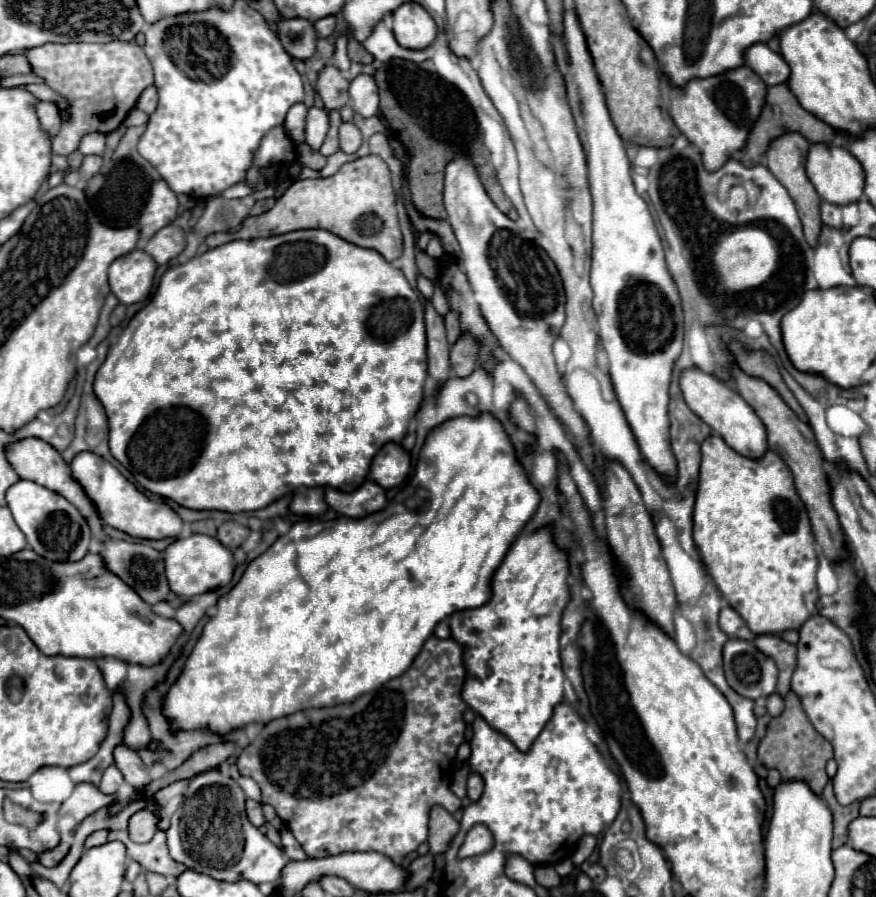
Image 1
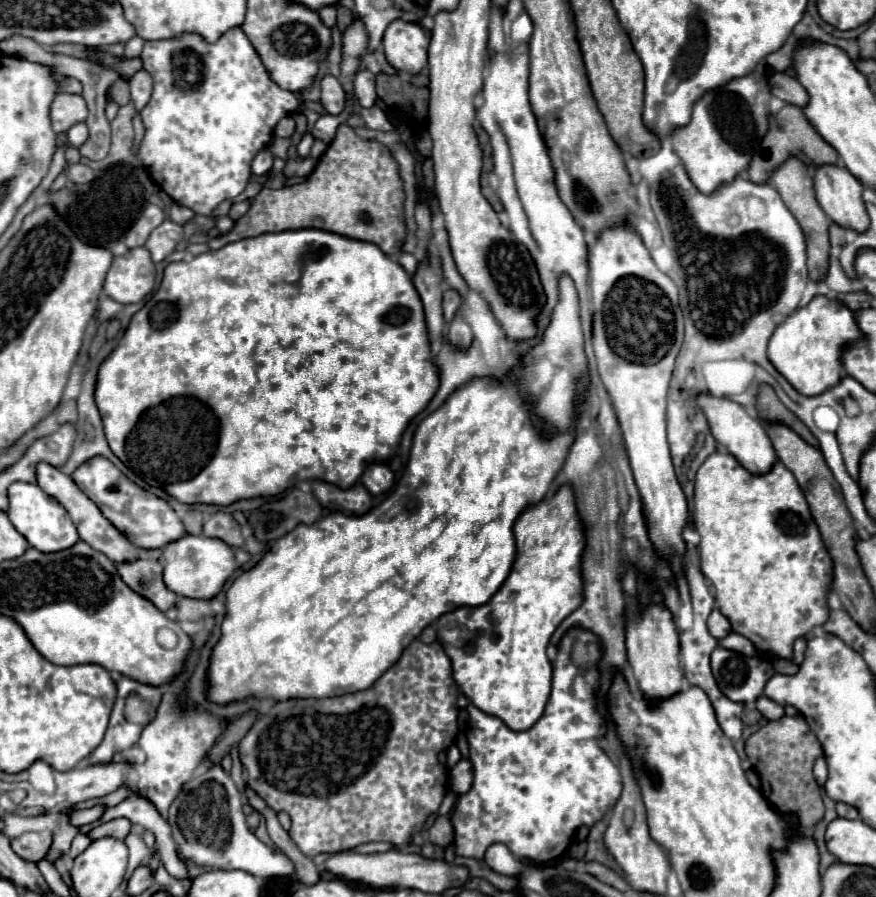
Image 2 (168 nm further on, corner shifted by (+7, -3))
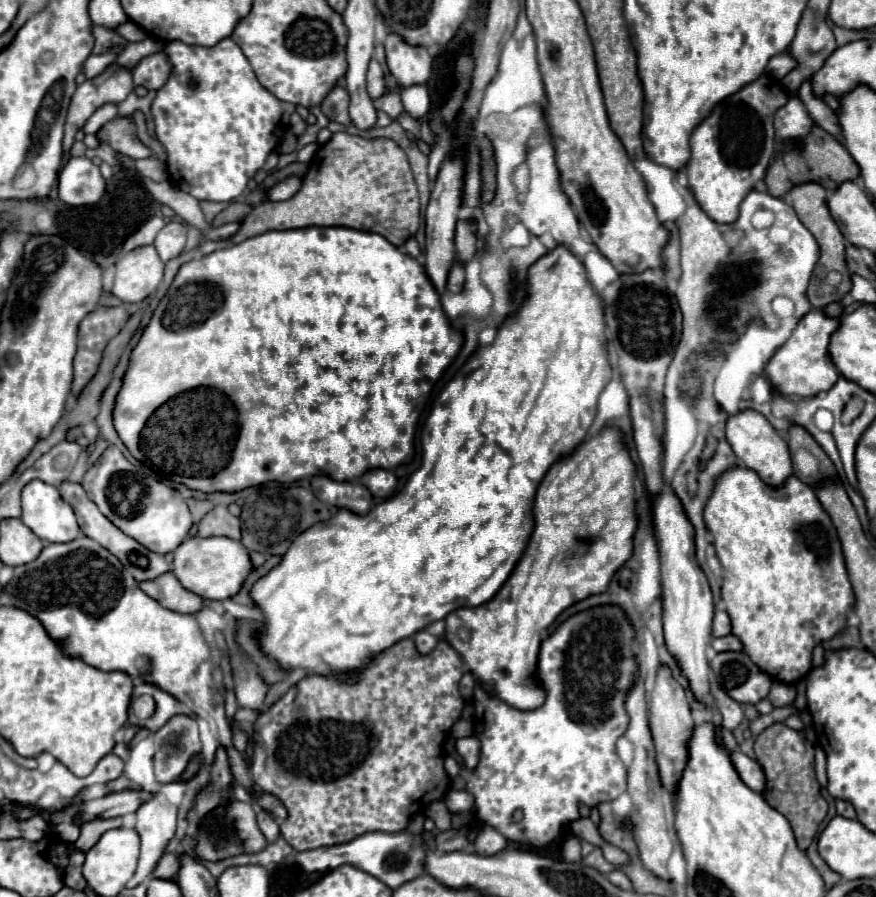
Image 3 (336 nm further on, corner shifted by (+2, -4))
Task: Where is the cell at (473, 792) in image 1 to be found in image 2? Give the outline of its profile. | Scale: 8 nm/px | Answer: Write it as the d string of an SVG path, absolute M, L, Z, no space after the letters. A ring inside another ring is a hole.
M459 760L457 766L451 770L451 790L455 794L463 794L471 788L473 782L473 770L469 760Z

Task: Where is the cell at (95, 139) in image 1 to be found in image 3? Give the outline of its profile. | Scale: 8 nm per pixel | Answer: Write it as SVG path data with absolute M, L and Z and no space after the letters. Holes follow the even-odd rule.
M104 105L104 107L100 107L94 115L92 115L92 119L88 119L88 123L84 125L84 133L96 133L102 125L106 125L108 121L112 121L114 117L116 117L116 105Z

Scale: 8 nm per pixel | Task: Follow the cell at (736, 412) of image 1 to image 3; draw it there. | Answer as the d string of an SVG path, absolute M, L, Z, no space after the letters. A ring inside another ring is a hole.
M744 409L744 411L738 411L736 415L730 415L726 421L726 439L734 455L738 457L738 461L744 467L756 471L760 479L764 479L764 483L768 483L770 487L780 487L780 483L784 483L784 479L792 475L792 461L790 461L786 441L758 411Z

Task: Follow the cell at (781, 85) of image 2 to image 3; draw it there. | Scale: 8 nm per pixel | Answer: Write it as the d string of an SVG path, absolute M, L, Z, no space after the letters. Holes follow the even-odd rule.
M802 83L802 87L798 89L796 97L804 103L808 115L814 119L816 125L824 127L830 135L834 137L840 137L840 125L838 125L838 119L836 119L836 113L822 101L814 95L812 91L812 85L810 83Z

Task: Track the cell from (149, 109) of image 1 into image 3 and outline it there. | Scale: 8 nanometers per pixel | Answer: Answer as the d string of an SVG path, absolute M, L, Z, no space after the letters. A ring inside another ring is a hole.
M164 53L150 55L148 59L142 59L134 69L132 69L132 79L134 85L142 85L148 91L158 91L166 79L168 79L168 59L164 59Z

